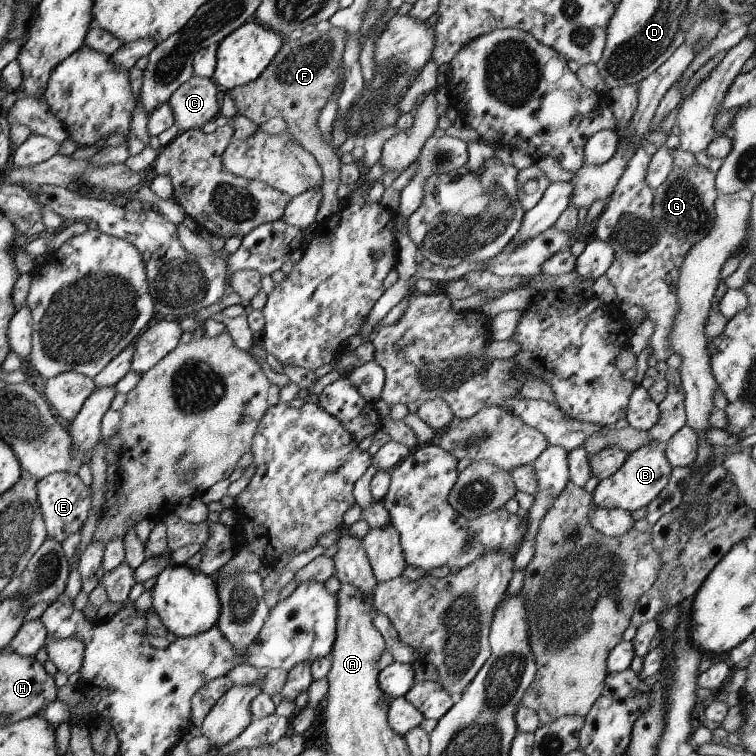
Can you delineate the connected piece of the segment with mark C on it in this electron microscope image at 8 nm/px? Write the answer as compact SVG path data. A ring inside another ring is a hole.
M191 75L189 80L180 84L166 102L171 109L174 125L179 132L185 132L191 129L199 129L206 122L213 121L220 112L220 101L217 99L219 86L212 79L199 78Z

